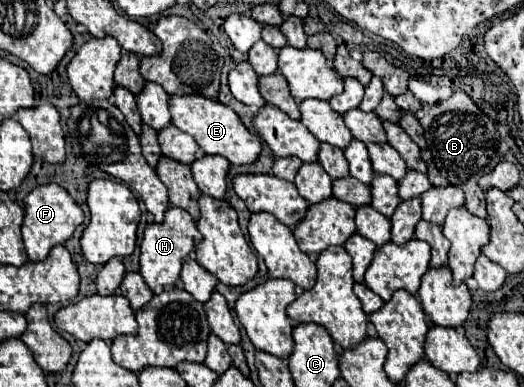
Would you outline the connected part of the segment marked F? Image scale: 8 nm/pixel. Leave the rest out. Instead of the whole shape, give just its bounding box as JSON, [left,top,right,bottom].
[23,184,83,260]

